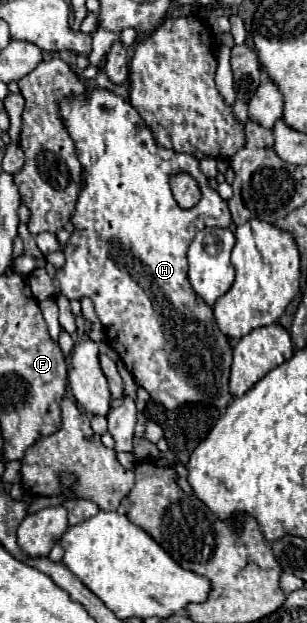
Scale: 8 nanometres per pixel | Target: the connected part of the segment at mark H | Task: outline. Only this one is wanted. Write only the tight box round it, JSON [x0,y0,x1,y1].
[56,90,232,410]

